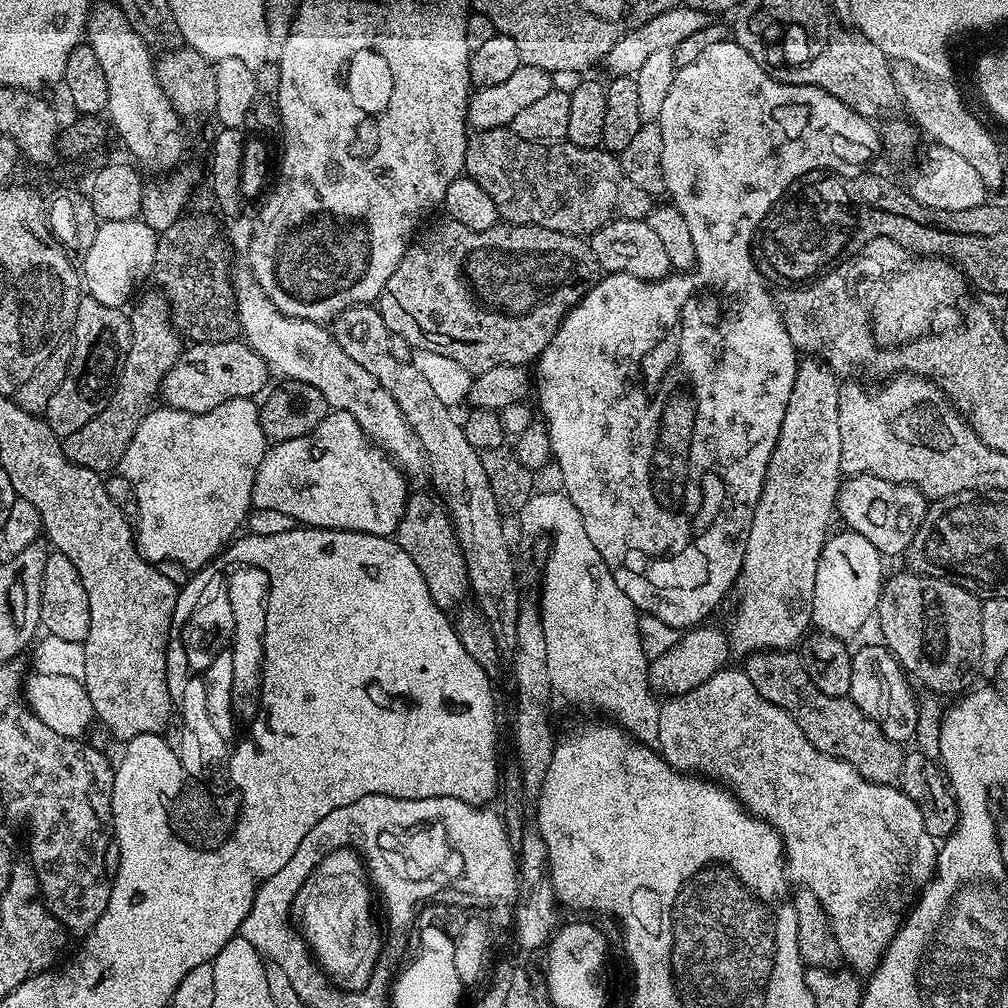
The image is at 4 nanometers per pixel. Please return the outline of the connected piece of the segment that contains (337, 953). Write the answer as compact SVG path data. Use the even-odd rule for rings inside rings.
M353 849L327 855L302 884L292 903L292 916L318 965L336 987L362 986L370 974L378 936L370 918L370 879L363 859Z

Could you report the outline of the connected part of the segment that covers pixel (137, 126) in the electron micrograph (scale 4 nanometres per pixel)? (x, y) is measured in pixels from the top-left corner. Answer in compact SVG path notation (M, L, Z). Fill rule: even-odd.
M115 2L97 3L89 12L86 43L94 50L94 58L98 58L102 74L106 74L106 116L115 135L116 132L120 135L129 154L137 156L132 158L141 165L144 163L146 167L164 173L175 169L175 164L184 156L184 136L180 133L182 118L174 106L170 106L170 98L162 94L162 86L158 86L153 53L132 29L126 14Z

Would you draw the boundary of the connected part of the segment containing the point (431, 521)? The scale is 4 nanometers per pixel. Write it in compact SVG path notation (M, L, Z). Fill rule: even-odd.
M416 491L409 495L394 539L398 546L402 546L402 550L406 550L406 554L410 554L414 566L422 570L426 590L430 590L430 598L434 598L436 605L445 610L452 610L469 599L470 589L464 551L460 549L451 517L434 496L432 498L424 492Z

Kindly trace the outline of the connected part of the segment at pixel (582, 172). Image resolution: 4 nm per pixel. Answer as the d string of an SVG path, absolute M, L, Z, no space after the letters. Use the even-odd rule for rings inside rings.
M511 127L491 128L469 135L464 172L490 194L494 206L498 206L501 221L533 224L581 238L591 237L593 232L615 220L643 220L654 207L654 198L646 194L646 190L634 186L634 182L622 174L619 159L613 153L605 152L603 147L579 148L567 142L535 144L518 138Z

